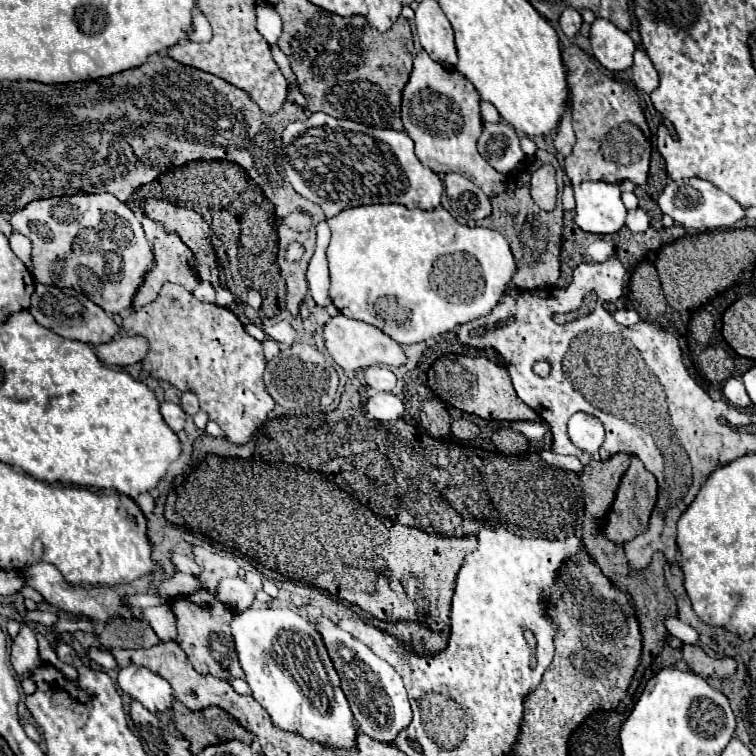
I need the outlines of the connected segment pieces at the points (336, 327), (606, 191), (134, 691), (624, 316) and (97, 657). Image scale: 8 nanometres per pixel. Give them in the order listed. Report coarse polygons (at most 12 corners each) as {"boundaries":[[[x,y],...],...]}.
{"boundaries":[[[336,314],[324,324],[342,370],[406,364],[398,342]],[[608,182],[574,186],[576,224],[612,234],[624,226],[620,188]],[[144,666],[120,668],[118,686],[150,712],[170,710],[170,684]],[[616,310],[614,318],[622,326],[634,326],[640,320],[636,310]],[[102,646],[88,652],[104,670],[116,668],[116,658]]]}

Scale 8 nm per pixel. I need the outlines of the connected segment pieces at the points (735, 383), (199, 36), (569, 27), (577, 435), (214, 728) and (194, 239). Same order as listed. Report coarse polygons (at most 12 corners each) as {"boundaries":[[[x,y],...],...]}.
{"boundaries":[[[730,378],[722,392],[736,408],[752,404],[744,384]],[[200,10],[194,12],[194,28],[188,40],[208,42],[210,22]],[[576,8],[560,14],[560,28],[568,38],[580,30],[582,18]],[[576,412],[568,436],[580,450],[596,454],[604,426],[596,416]],[[174,700],[176,730],[194,754],[210,744],[254,740],[218,706],[192,712]],[[166,200],[144,212],[192,250],[200,278],[224,282],[210,256],[212,232],[198,212]]]}

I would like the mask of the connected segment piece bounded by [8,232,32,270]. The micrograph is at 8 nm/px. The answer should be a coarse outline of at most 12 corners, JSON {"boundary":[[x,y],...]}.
{"boundary":[[12,232],[8,236],[14,254],[30,268],[30,240]]}

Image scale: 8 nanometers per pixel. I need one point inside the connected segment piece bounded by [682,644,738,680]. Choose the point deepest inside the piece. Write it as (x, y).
(698, 661)

